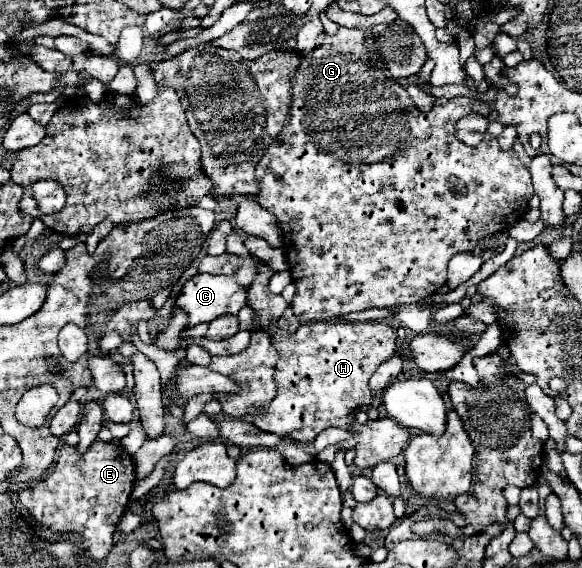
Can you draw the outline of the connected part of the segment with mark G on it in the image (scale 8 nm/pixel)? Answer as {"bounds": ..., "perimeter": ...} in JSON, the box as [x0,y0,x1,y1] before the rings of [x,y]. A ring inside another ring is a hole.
{"bounds":[256,28,532,322],"perimeter":[[[340,28],[336,36],[326,36],[322,46],[314,48],[310,54],[304,56],[304,64],[298,68],[296,76],[292,78],[292,108],[290,108],[290,118],[284,130],[276,136],[276,142],[268,146],[264,156],[260,158],[256,166],[256,178],[260,182],[260,194],[258,202],[270,210],[284,234],[284,254],[290,264],[292,280],[296,284],[296,296],[292,300],[292,310],[298,316],[300,322],[312,322],[312,320],[330,320],[338,318],[350,312],[362,312],[368,308],[380,308],[380,306],[402,306],[402,304],[416,304],[428,296],[432,296],[438,286],[446,282],[446,266],[448,260],[458,254],[458,252],[470,252],[478,244],[480,238],[500,232],[500,230],[510,230],[518,220],[528,210],[528,198],[532,196],[532,180],[528,168],[518,160],[514,152],[502,152],[498,148],[498,142],[494,136],[486,132],[484,140],[478,146],[468,146],[456,138],[456,122],[464,114],[488,114],[486,102],[474,100],[474,98],[436,98],[434,106],[428,112],[422,112],[412,98],[408,96],[406,88],[400,86],[398,82],[380,76],[376,60],[370,60],[368,50],[366,50],[366,32],[356,30],[356,28]]]}

